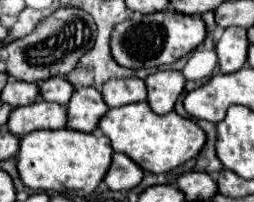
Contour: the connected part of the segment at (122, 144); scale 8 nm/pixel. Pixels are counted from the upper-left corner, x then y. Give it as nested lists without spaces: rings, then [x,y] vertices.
[[[135,102],[123,108],[111,108],[99,120],[97,128],[111,140],[111,146],[115,152],[129,156],[137,166],[155,174],[169,172],[185,164],[187,160],[195,158],[205,144],[205,134],[195,122],[175,112],[169,112],[163,116],[153,114],[147,102]]]

